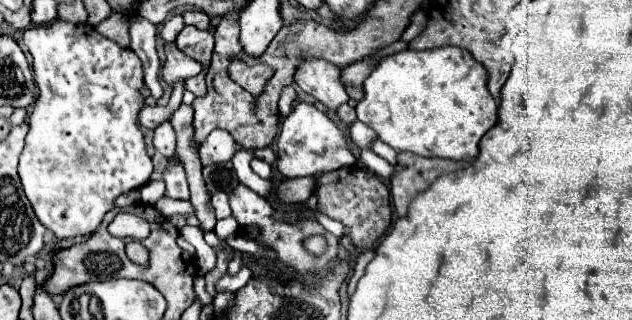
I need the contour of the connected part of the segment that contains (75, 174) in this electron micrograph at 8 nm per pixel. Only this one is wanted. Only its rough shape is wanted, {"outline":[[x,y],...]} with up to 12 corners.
{"outline":[[93,26],[27,28],[39,98],[19,178],[91,234],[153,172],[141,60]]}

